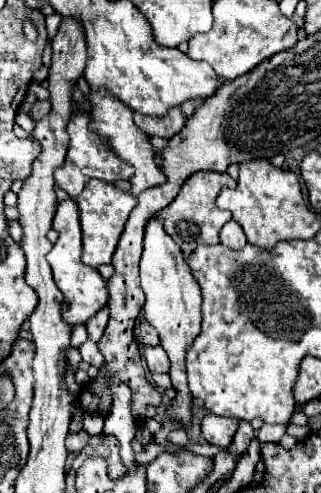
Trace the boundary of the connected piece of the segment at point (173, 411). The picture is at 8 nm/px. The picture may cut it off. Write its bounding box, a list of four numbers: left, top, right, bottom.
[141,216,201,428]

